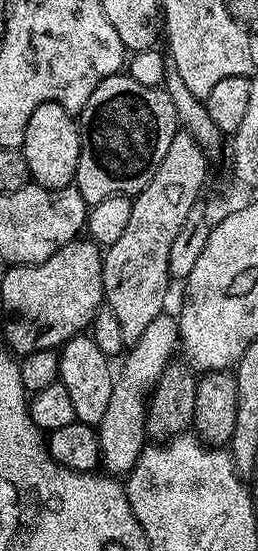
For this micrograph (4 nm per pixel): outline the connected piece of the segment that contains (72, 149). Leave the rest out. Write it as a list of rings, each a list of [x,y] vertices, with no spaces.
[[[51,101],[32,111],[22,136],[20,151],[28,163],[33,184],[43,185],[49,189],[62,189],[66,185],[74,185],[76,167],[80,159],[78,126],[75,114]]]

